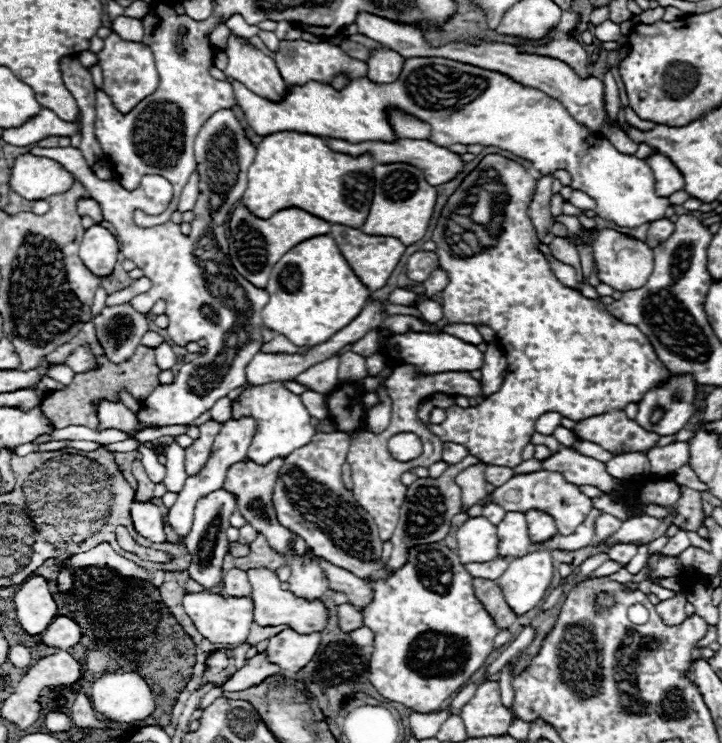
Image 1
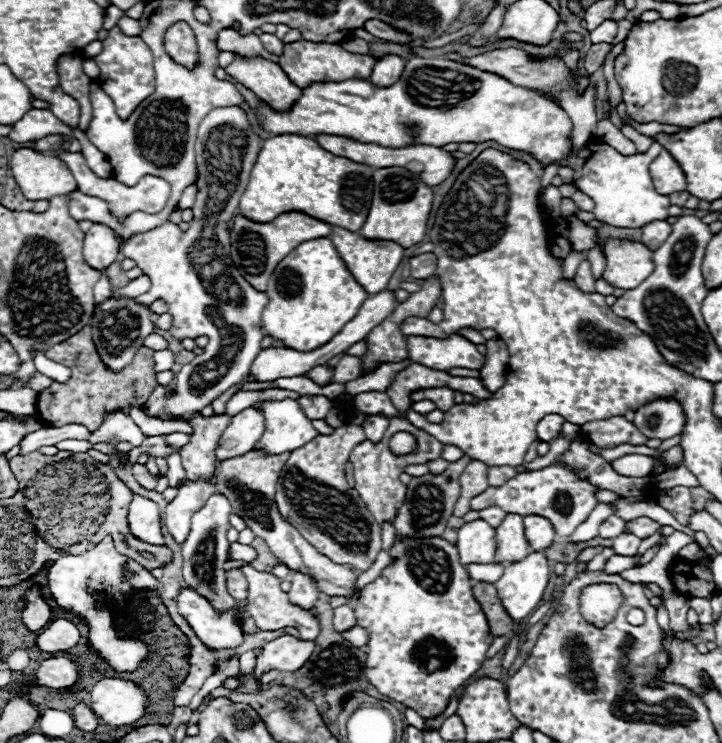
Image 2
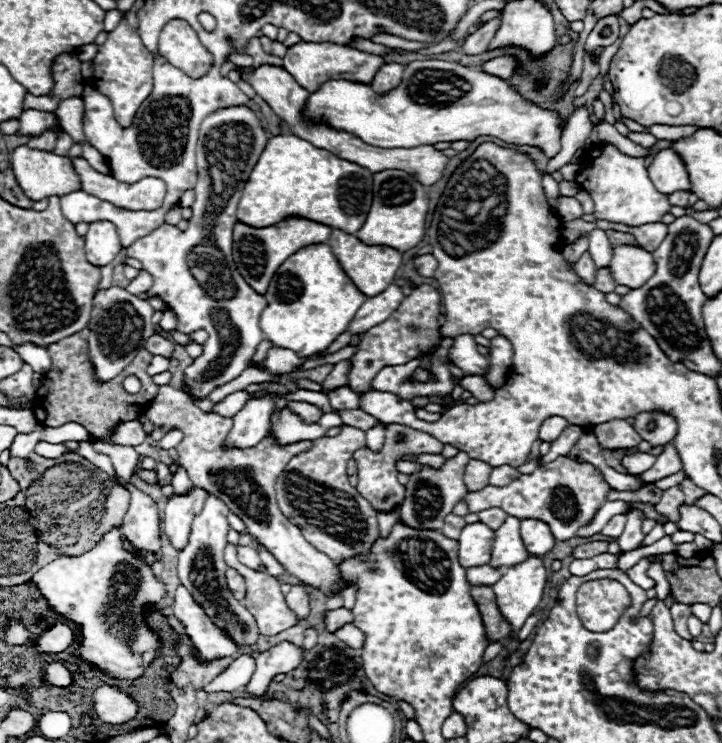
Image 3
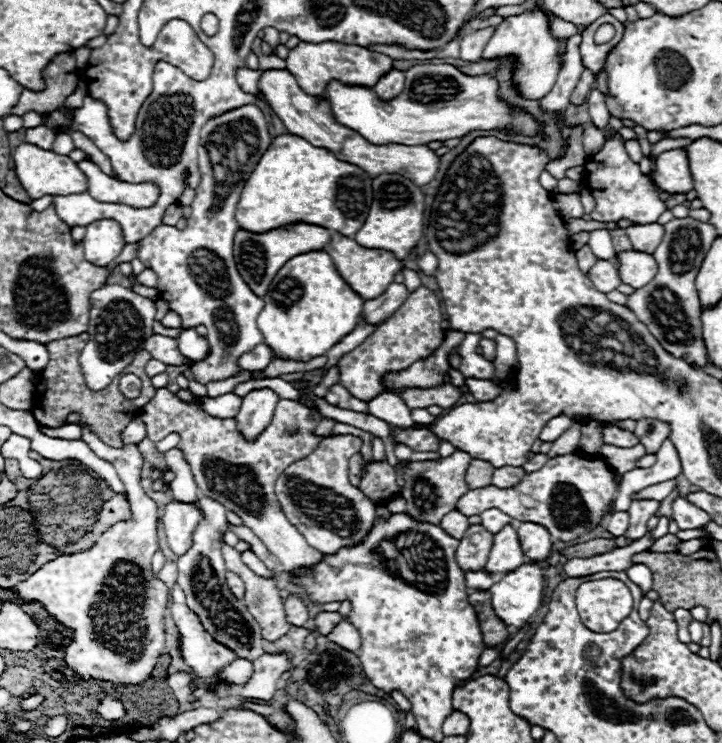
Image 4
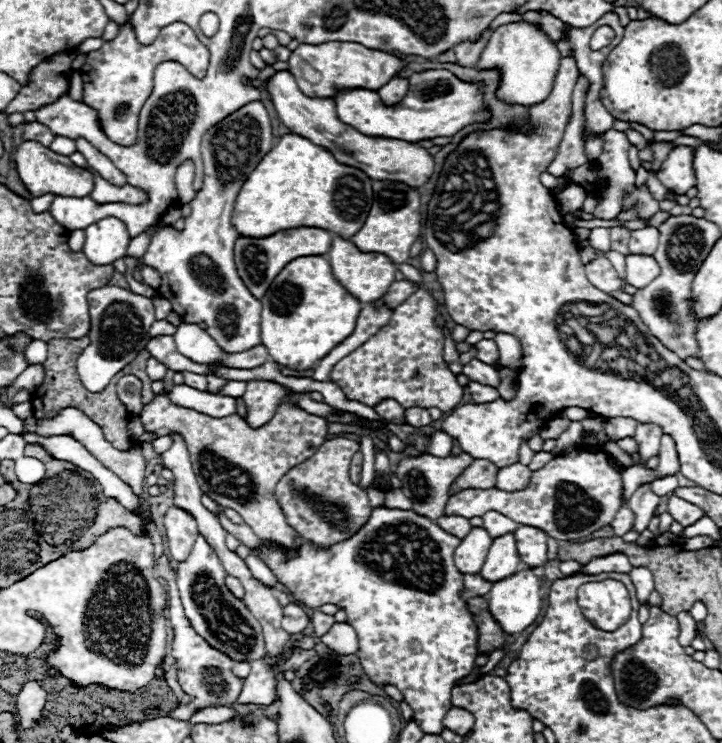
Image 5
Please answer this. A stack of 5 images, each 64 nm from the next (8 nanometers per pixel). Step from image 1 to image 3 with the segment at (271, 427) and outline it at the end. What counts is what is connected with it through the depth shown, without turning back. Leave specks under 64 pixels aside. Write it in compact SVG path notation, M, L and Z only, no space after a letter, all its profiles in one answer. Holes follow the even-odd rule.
M288 410L272 414L272 430L280 444L290 444L298 440L316 440L326 436L326 430L343 425L337 412L323 414L316 424L304 424L300 418L294 418Z

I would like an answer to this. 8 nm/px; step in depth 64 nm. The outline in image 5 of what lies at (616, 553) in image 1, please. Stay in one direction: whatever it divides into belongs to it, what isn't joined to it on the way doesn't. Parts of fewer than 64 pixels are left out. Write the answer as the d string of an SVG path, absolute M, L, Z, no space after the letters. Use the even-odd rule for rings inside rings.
M642 484L630 498L628 506L630 510L634 510L634 514L638 514L638 518L634 520L634 530L636 532L642 532L648 528L648 522L652 518L652 512L654 508L660 504L660 496L656 496L650 488L650 484Z

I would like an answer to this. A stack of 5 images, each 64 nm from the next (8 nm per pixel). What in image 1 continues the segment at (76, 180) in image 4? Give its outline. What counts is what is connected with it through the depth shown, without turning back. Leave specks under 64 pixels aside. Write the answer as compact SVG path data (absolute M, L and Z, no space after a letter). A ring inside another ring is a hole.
M30 152L14 158L10 186L26 200L42 200L70 190L72 174L58 162Z

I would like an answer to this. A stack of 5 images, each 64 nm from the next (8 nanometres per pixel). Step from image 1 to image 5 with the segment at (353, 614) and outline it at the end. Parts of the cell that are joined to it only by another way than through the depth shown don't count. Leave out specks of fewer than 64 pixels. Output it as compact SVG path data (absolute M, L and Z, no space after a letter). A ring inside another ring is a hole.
M318 610L310 616L310 620L312 620L312 626L314 626L314 634L316 634L316 636L324 636L324 634L332 628L332 624L336 622L334 616L322 614L322 612L318 612Z

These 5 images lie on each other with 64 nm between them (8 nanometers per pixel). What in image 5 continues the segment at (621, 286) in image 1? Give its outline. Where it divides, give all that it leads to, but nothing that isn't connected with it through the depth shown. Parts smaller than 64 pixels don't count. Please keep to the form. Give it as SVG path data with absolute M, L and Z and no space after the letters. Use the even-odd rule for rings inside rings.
M626 256L626 282L634 288L646 288L660 276L660 266L652 256Z

